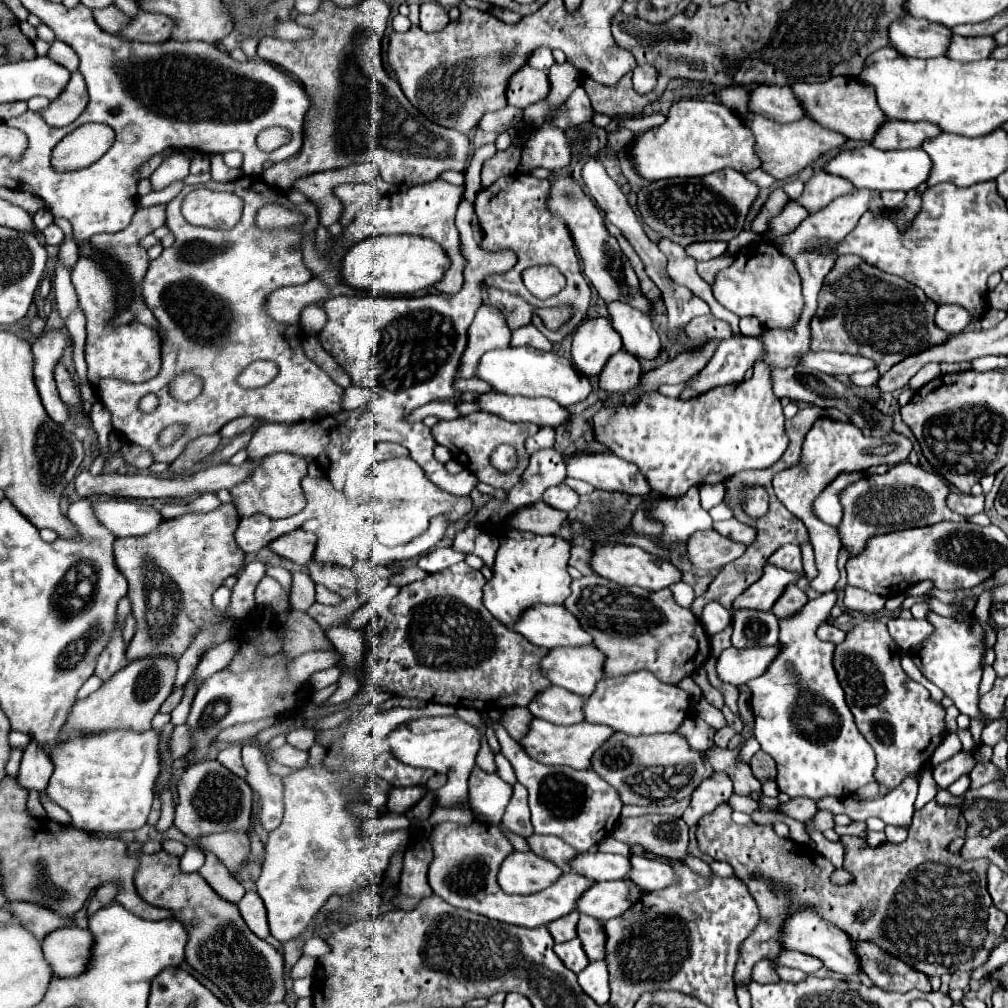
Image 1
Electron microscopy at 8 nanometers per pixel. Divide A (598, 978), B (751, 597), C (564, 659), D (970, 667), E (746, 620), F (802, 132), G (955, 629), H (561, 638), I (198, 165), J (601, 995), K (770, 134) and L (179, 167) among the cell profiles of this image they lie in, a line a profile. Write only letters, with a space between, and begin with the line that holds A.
A J
B
C
D G
E
F K
H
I
L

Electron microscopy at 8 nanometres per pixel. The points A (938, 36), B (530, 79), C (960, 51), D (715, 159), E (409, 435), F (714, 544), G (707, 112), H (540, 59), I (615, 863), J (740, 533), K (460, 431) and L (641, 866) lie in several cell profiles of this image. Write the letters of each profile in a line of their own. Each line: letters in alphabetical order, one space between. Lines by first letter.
A
B
C
D G
E
F
H
I
J
K
L

